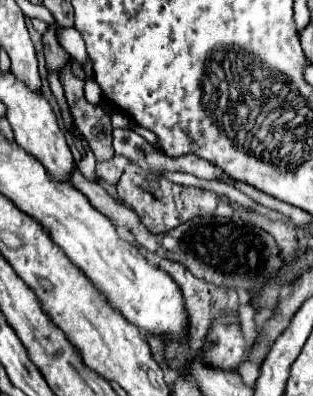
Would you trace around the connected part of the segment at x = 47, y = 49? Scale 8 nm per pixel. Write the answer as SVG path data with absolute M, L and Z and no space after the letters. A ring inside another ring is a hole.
M49 24L47 26L47 32L43 34L43 52L45 52L45 60L47 60L47 68L57 72L61 70L61 64L67 62L69 54L61 48L57 36L55 36L55 28Z

